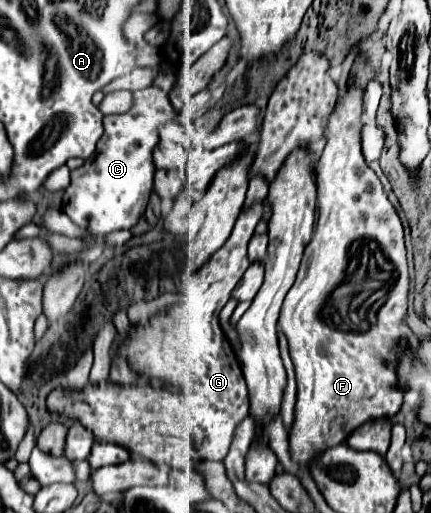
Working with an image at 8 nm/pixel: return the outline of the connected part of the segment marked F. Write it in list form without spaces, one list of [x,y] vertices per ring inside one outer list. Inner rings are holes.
[[[351,86],[337,102],[327,130],[327,146],[317,162],[317,206],[319,220],[315,226],[315,234],[305,248],[305,256],[297,274],[295,284],[285,296],[279,328],[289,340],[289,354],[295,366],[297,378],[297,402],[295,402],[295,420],[289,428],[289,454],[293,462],[309,468],[309,464],[327,448],[343,444],[353,430],[371,420],[387,418],[391,420],[403,406],[405,390],[399,386],[399,376],[395,372],[397,362],[405,354],[409,344],[409,334],[403,328],[407,316],[407,300],[409,300],[409,268],[405,256],[403,242],[403,224],[397,216],[397,210],[389,202],[383,184],[377,174],[367,166],[361,154],[361,114],[363,114],[363,90]],[[359,242],[359,252],[367,254],[367,260],[381,258],[383,272],[387,272],[387,300],[377,312],[377,320],[381,326],[345,326],[349,314],[345,308],[335,306],[333,292],[347,280],[349,268],[349,252],[351,246]]]

